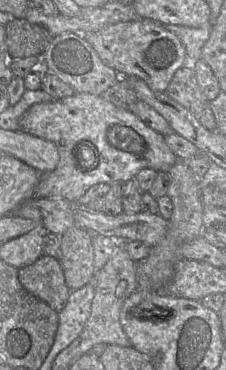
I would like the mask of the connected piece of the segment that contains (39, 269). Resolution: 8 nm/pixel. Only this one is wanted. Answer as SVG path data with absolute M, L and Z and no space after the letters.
M42 255L34 263L18 269L18 279L31 294L46 302L56 312L65 306L70 289L58 259Z

